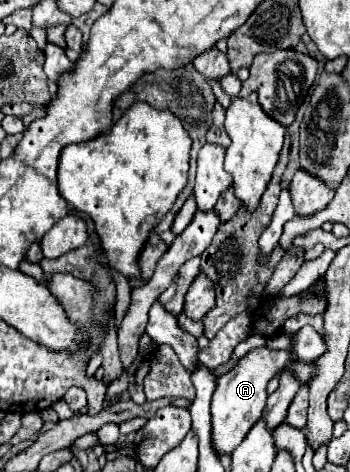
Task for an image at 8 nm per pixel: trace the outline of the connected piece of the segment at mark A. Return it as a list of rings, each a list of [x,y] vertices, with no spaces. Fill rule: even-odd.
[[[258,348],[256,352],[250,352],[250,356],[240,360],[228,376],[220,376],[216,380],[216,390],[212,394],[210,402],[210,414],[212,414],[212,448],[218,456],[234,452],[234,448],[244,440],[244,436],[250,432],[250,428],[262,418],[262,410],[266,404],[266,384],[270,378],[280,372],[286,362],[292,358],[288,350],[270,350],[270,348]]]

